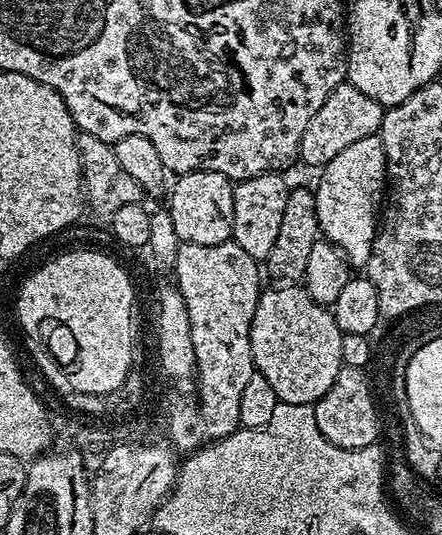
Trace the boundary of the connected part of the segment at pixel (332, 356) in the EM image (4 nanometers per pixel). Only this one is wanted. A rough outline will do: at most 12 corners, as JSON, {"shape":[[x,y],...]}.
{"shape":[[305,286],[258,296],[254,370],[317,403],[344,366],[333,310]]}

